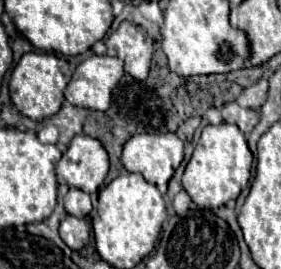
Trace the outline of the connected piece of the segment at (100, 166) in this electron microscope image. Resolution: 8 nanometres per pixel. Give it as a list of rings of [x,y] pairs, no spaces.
[[[77,135],[69,149],[57,163],[57,175],[61,175],[69,185],[85,191],[97,193],[109,171],[109,157],[103,145],[87,135]]]

